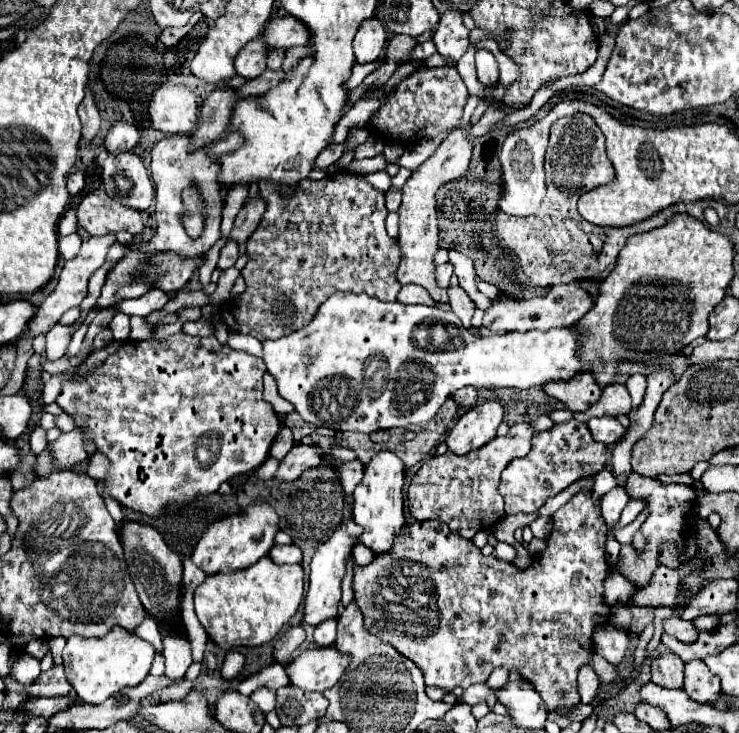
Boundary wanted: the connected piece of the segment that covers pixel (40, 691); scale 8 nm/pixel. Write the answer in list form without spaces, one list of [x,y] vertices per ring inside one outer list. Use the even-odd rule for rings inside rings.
[[[53,665],[49,671],[43,671],[31,685],[35,685],[35,695],[47,695],[47,697],[67,695],[71,691],[69,681],[65,679],[63,665]]]

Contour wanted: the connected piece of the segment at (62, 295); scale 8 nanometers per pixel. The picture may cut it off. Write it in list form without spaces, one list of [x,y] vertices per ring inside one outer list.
[[[107,233],[107,235],[101,235],[101,237],[89,237],[87,241],[83,241],[81,245],[81,251],[79,251],[79,257],[73,257],[69,261],[63,263],[63,269],[61,269],[61,275],[59,275],[59,281],[57,281],[57,287],[53,289],[51,295],[45,297],[45,301],[39,305],[35,317],[31,319],[29,323],[29,329],[25,331],[25,335],[39,335],[39,333],[47,333],[59,319],[65,311],[69,311],[71,307],[79,307],[81,301],[85,299],[87,295],[87,281],[89,277],[103,265],[105,257],[107,257],[107,251],[109,247],[115,243],[115,233]]]

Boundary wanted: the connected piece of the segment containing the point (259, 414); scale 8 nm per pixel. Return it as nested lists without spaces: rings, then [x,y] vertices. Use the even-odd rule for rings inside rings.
[[[183,331],[161,339],[161,341],[127,341],[125,345],[119,347],[119,351],[115,355],[111,355],[101,367],[97,367],[89,377],[85,377],[83,381],[75,383],[73,377],[69,377],[63,383],[63,389],[57,397],[57,403],[63,407],[65,413],[75,417],[75,425],[83,425],[87,427],[87,435],[93,437],[93,441],[97,443],[97,449],[103,451],[109,459],[111,459],[111,469],[109,475],[105,477],[107,481],[107,491],[125,507],[131,507],[133,511],[141,511],[147,513],[151,517],[167,513],[167,511],[175,511],[179,509],[183,503],[195,499],[197,495],[207,495],[219,489],[219,485],[227,479],[231,479],[233,475],[239,473],[249,473],[255,471],[257,467],[261,467],[265,463],[265,459],[269,457],[269,449],[273,439],[277,437],[279,429],[281,429],[281,421],[277,417],[277,413],[273,411],[271,403],[267,403],[263,399],[263,373],[265,373],[265,365],[259,357],[249,355],[245,351],[235,351],[229,345],[221,345],[219,339],[215,335],[209,337],[193,337],[187,335]]]

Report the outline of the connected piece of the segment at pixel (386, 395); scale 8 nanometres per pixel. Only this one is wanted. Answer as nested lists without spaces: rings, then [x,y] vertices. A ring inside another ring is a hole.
[[[339,291],[331,295],[315,313],[315,317],[301,327],[279,339],[263,341],[263,361],[267,371],[277,379],[279,393],[295,405],[295,411],[315,427],[331,427],[337,431],[361,431],[373,433],[379,429],[403,427],[427,423],[445,399],[465,387],[475,385],[477,389],[489,387],[541,387],[545,381],[569,379],[579,371],[589,371],[575,357],[575,333],[573,329],[551,329],[551,331],[525,331],[525,333],[499,333],[493,337],[475,337],[459,321],[459,317],[447,305],[403,305],[403,303],[383,303],[369,295],[355,295]],[[407,361],[429,363],[435,373],[435,381],[427,387],[417,387],[417,391],[405,391],[405,405],[397,407],[397,387],[399,369]]]

